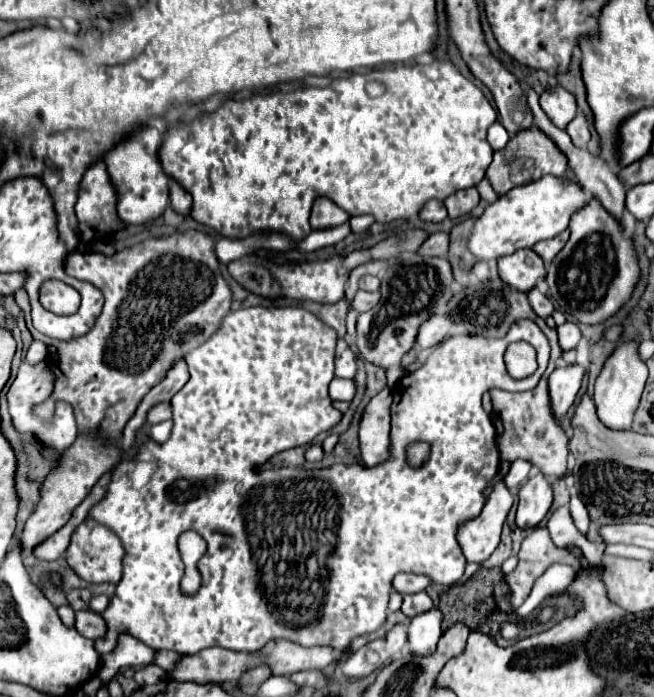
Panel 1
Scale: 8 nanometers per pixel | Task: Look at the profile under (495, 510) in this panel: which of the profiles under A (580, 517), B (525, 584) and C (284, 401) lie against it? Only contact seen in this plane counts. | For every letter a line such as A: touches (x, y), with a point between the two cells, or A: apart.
A: apart
B: apart
C: touches (465, 521)

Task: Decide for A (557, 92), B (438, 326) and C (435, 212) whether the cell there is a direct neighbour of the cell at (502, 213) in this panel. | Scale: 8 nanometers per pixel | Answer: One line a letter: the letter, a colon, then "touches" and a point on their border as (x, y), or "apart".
A: apart
B: apart
C: apart

